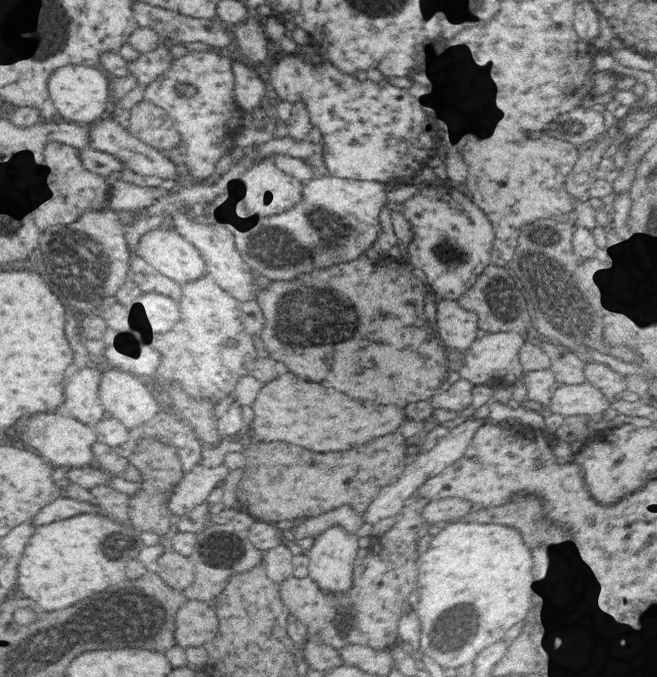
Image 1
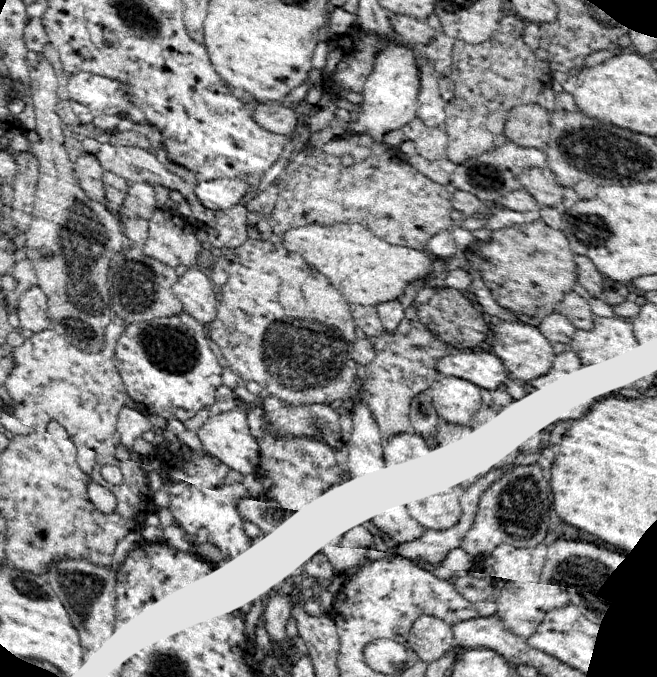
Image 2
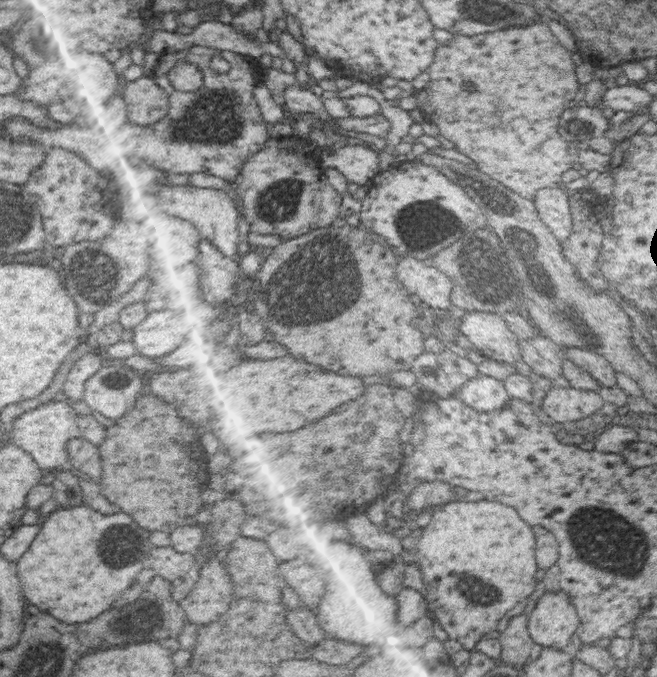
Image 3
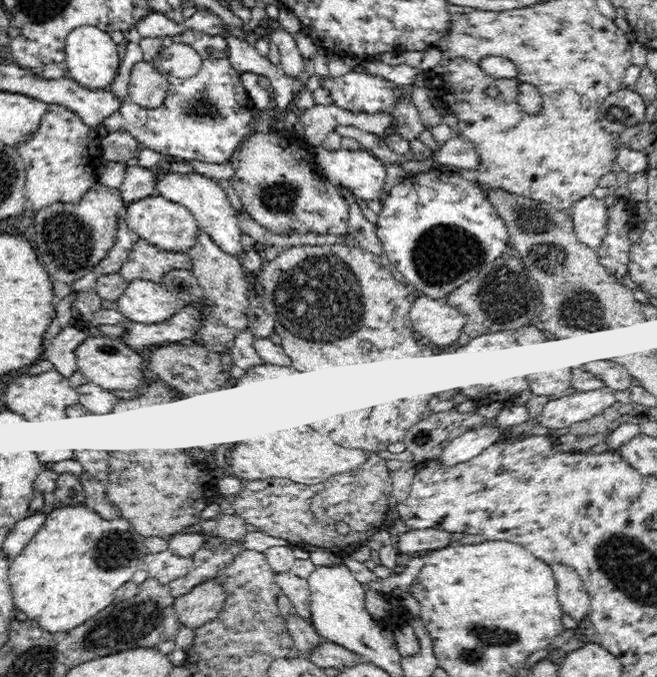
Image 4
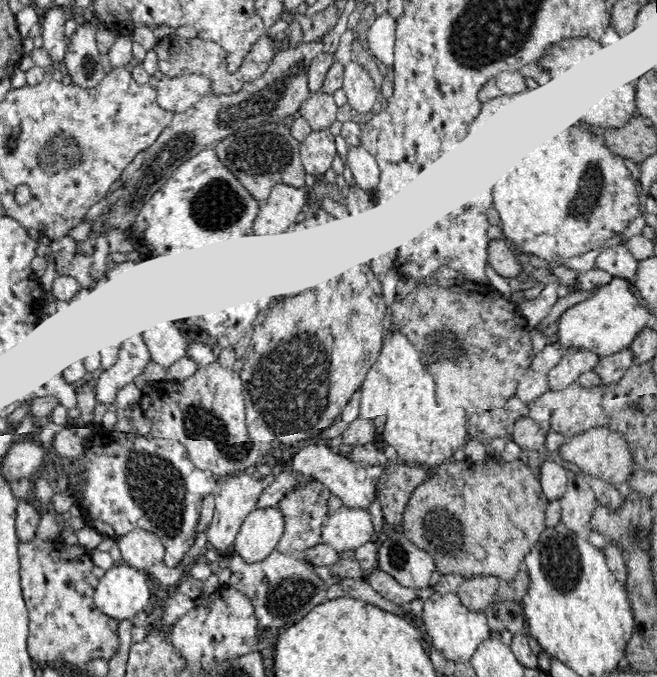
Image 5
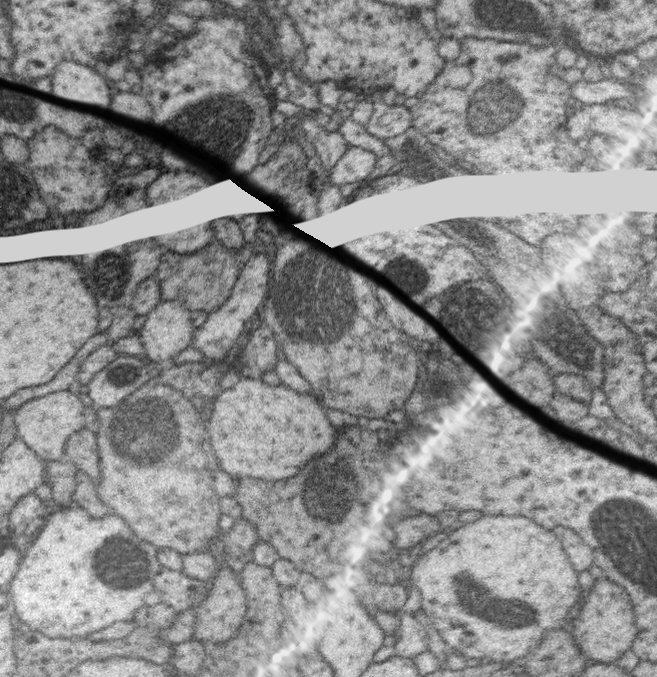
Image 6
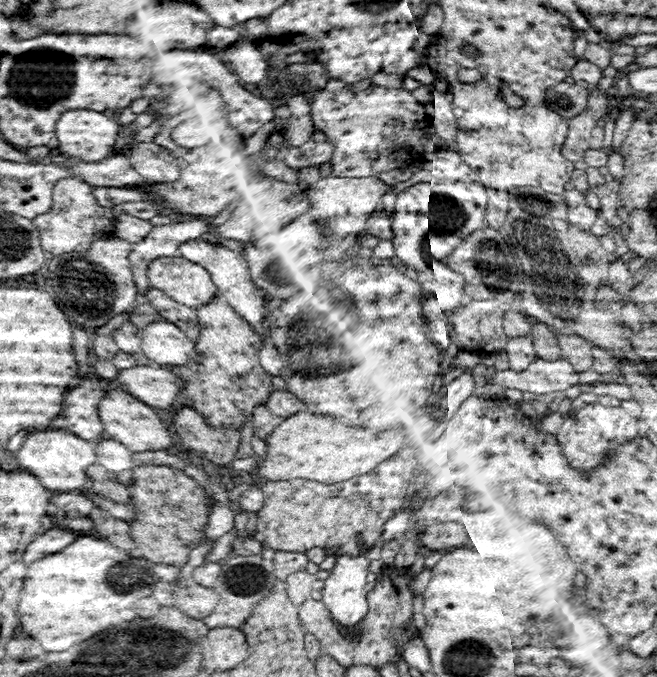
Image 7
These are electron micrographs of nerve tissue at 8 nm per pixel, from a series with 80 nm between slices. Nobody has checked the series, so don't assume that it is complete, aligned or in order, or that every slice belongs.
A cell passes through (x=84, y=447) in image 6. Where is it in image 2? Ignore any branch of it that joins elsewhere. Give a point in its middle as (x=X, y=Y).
(x=574, y=307)

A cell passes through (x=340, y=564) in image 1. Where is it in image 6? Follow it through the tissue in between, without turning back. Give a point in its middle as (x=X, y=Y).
(x=348, y=639)

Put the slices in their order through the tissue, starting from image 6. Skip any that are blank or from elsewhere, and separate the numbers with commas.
6, 5, 3, 4, 2, 7, 1

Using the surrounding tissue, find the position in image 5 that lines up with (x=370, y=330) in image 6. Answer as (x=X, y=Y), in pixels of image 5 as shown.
(x=317, y=311)

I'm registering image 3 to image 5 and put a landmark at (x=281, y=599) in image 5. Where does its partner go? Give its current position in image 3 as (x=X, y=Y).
(x=93, y=267)

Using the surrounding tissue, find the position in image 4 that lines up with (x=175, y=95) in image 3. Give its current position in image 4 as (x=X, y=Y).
(x=170, y=77)

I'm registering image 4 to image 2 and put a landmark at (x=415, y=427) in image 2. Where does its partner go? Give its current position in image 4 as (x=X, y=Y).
(x=180, y=263)

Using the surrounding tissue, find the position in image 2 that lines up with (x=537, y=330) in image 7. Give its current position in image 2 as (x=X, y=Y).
(x=118, y=209)

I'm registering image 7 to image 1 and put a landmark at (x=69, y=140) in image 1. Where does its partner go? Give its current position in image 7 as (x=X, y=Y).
(x=74, y=178)

